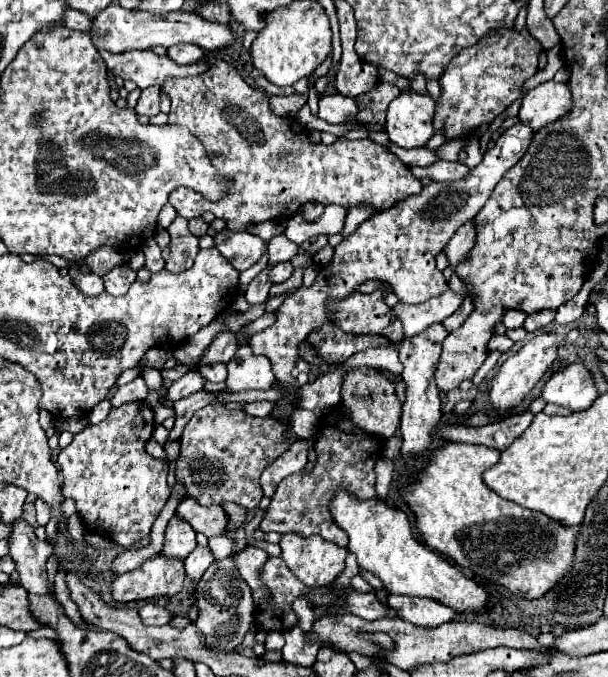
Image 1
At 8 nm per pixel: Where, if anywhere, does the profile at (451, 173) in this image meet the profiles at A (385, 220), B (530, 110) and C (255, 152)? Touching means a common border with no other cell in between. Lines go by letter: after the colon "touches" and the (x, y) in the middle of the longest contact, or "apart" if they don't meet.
A: touches (449, 181)
B: apart
C: touches (415, 175)

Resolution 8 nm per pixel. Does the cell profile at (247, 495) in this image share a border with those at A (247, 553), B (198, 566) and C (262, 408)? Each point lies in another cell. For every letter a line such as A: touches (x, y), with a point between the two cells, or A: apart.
A: apart
B: apart
C: touches (254, 414)

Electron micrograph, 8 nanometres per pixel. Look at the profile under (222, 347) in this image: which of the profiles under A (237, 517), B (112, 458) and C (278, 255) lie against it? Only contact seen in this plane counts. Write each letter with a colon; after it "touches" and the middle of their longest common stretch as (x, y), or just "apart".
A: apart
B: apart
C: apart

